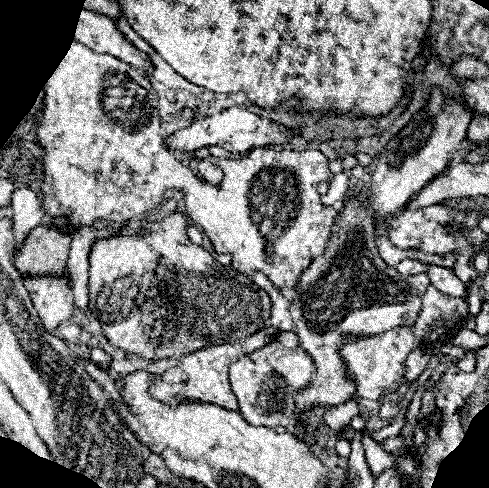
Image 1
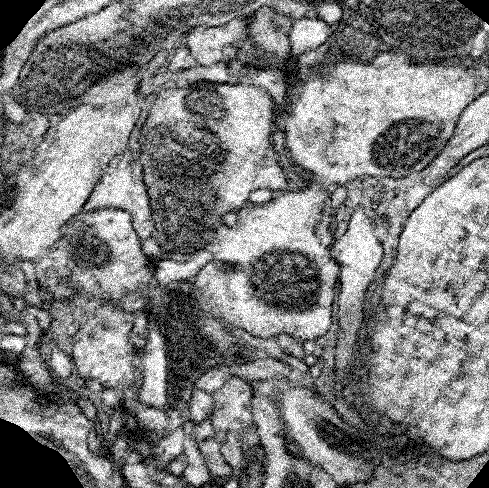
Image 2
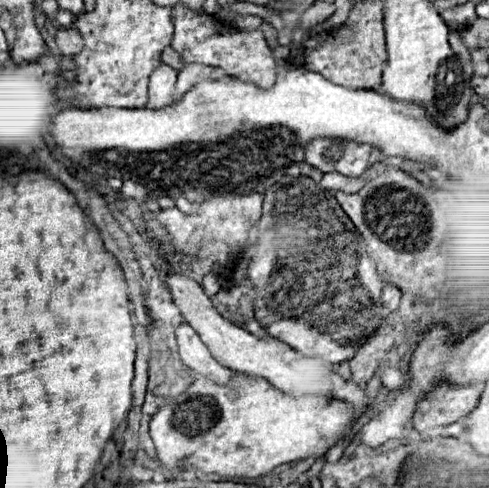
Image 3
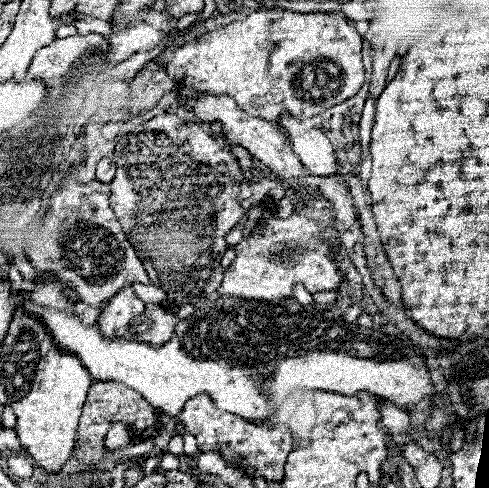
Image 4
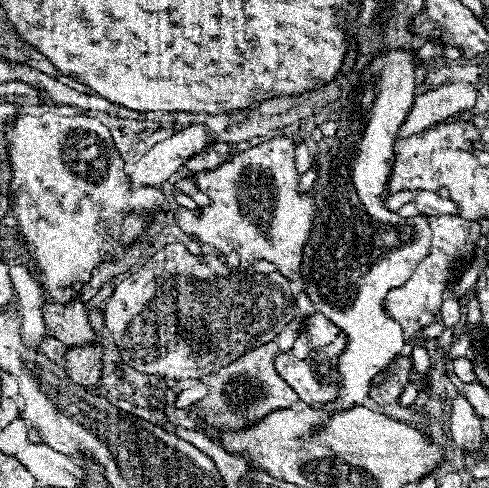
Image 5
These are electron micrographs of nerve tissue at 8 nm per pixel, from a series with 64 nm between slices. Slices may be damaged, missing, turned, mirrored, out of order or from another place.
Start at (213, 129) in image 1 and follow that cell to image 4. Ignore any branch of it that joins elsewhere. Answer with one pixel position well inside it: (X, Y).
(315, 150)

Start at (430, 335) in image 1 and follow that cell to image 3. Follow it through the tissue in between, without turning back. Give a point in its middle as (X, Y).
(198, 37)

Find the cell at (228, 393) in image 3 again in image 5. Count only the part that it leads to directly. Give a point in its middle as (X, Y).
(69, 192)

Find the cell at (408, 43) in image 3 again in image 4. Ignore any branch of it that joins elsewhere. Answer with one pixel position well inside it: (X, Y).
(46, 387)

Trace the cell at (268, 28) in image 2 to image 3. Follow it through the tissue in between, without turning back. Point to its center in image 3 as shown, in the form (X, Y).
(372, 353)

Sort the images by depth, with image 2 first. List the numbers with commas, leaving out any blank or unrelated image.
2, 1, 5, 4, 3

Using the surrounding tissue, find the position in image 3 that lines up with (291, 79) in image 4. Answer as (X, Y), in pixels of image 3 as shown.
(221, 414)

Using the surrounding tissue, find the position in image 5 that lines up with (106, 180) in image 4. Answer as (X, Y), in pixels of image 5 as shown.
(170, 378)

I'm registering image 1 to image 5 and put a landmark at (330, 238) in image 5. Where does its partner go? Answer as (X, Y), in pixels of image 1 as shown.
(327, 268)

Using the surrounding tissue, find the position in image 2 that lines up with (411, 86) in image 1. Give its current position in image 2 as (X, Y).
(379, 431)

